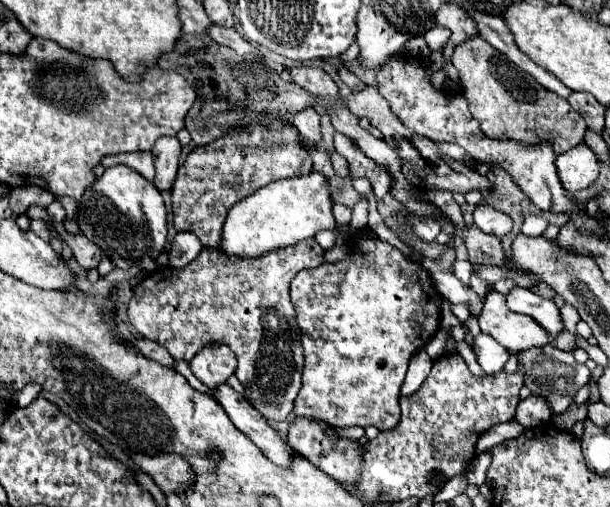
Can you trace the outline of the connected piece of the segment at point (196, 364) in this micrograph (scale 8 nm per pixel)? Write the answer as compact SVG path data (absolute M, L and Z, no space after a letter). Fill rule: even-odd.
M209 344L197 352L189 366L205 386L215 390L225 384L231 374L235 374L237 358L225 344Z

